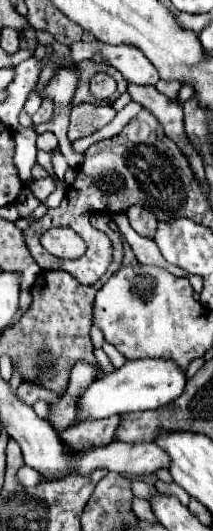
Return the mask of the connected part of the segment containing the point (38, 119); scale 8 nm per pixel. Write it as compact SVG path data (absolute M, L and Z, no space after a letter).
M44 99L44 101L42 101L42 105L40 105L40 109L36 111L36 115L32 115L32 121L34 121L34 125L50 121L52 113L54 113L54 103L52 103L50 99Z

